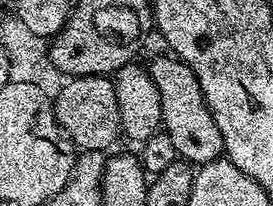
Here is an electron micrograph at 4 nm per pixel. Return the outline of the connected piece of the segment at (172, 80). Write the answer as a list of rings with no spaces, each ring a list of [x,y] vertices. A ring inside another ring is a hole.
[[[176,56],[168,57],[153,58],[147,62],[151,80],[155,82],[155,88],[159,88],[163,132],[171,138],[178,159],[200,168],[208,162],[218,161],[224,155],[223,136],[215,124],[215,116],[211,116],[207,108],[199,80],[191,68]]]

